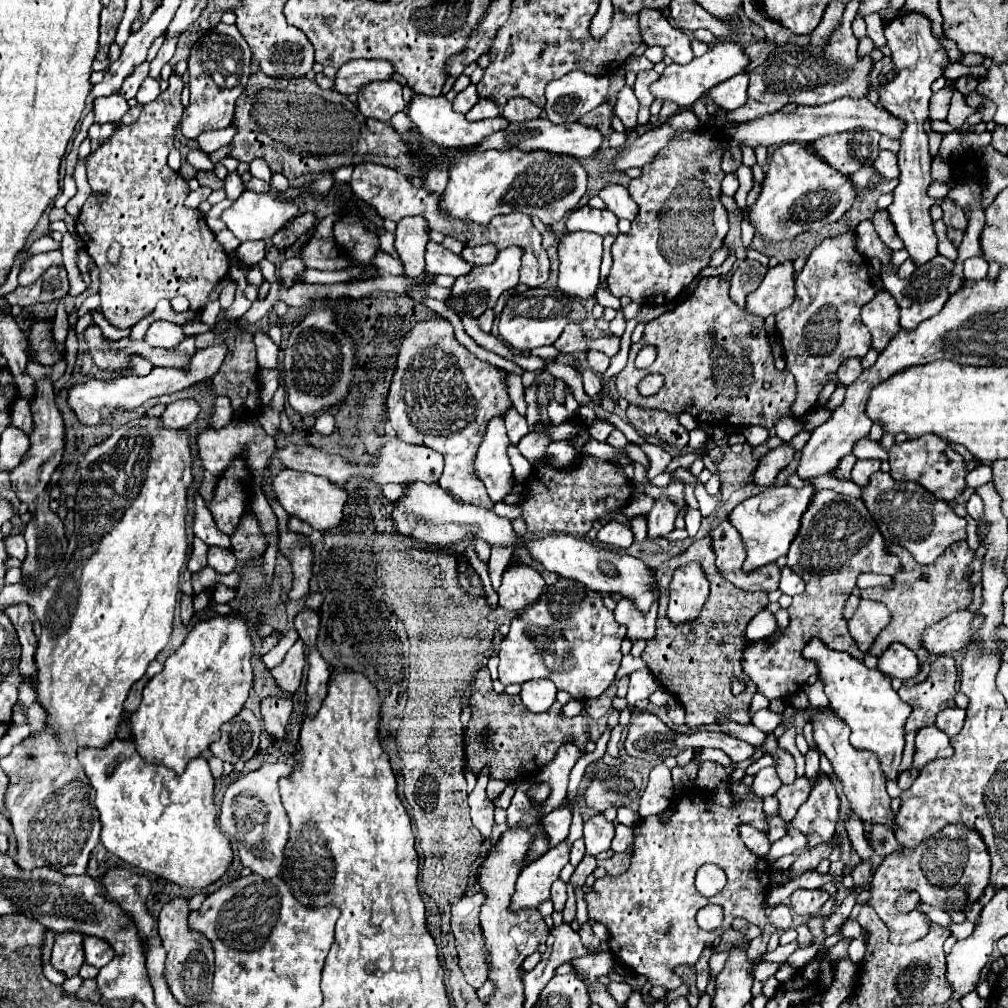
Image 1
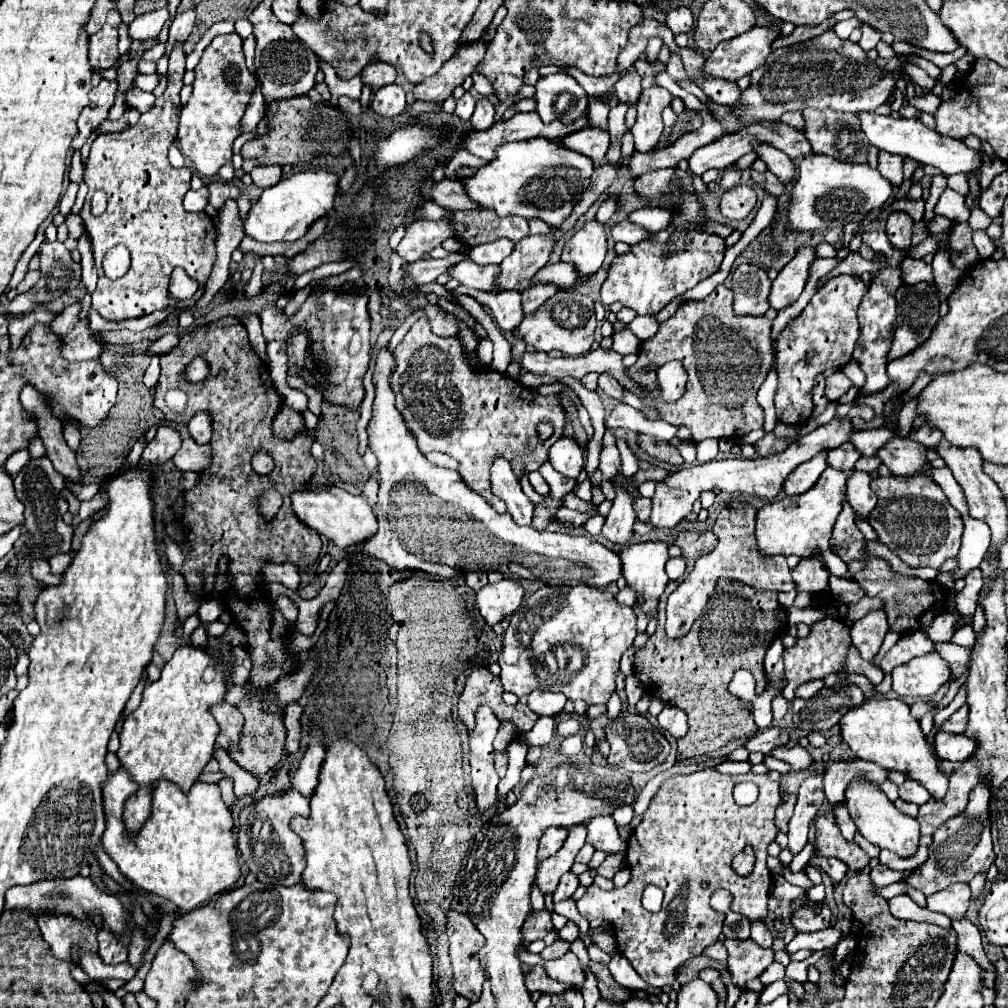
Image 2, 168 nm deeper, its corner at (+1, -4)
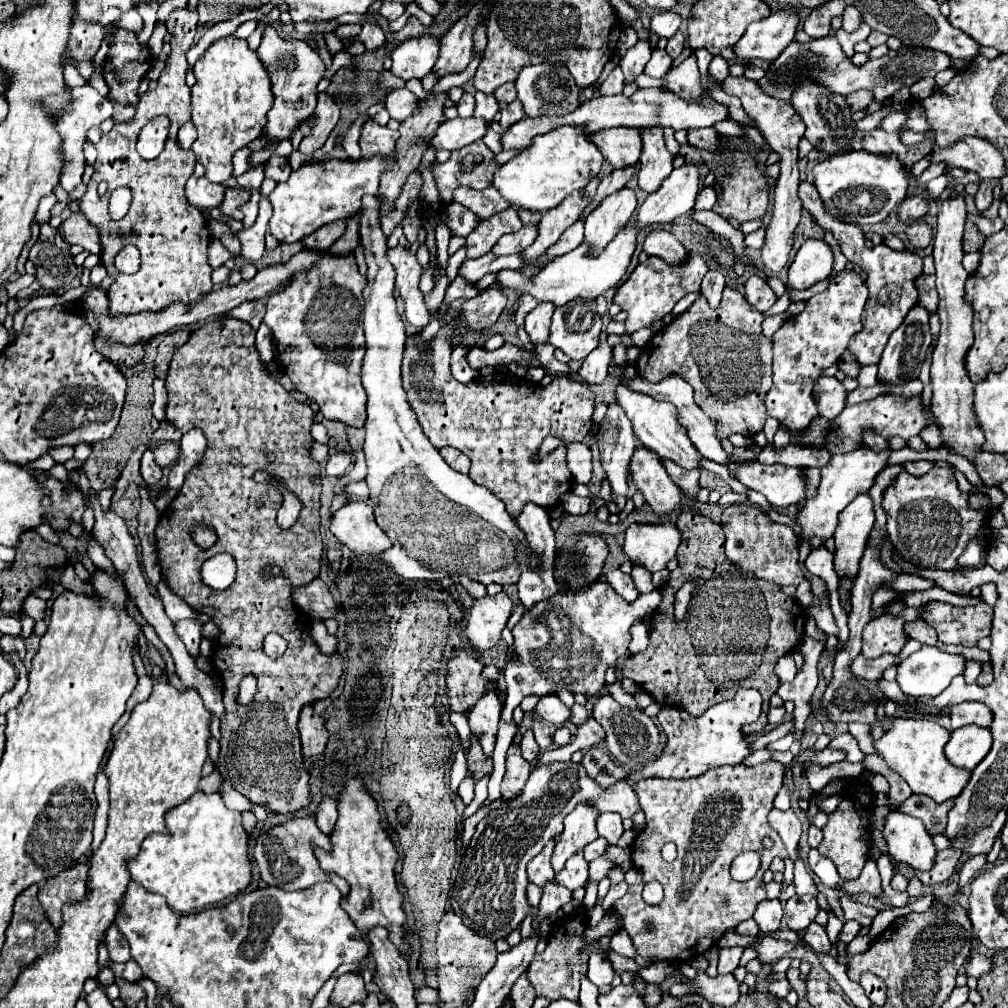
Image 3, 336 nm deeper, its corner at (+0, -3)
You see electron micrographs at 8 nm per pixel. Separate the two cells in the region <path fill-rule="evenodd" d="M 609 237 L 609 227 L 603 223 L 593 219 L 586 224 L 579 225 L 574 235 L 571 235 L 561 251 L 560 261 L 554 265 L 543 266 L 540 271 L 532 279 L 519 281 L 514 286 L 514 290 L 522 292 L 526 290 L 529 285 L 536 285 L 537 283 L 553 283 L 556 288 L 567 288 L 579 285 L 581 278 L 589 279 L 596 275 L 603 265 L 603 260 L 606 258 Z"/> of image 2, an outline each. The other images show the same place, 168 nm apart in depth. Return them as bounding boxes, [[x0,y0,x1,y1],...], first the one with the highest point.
[[560,219,609,279],[514,261,580,292]]

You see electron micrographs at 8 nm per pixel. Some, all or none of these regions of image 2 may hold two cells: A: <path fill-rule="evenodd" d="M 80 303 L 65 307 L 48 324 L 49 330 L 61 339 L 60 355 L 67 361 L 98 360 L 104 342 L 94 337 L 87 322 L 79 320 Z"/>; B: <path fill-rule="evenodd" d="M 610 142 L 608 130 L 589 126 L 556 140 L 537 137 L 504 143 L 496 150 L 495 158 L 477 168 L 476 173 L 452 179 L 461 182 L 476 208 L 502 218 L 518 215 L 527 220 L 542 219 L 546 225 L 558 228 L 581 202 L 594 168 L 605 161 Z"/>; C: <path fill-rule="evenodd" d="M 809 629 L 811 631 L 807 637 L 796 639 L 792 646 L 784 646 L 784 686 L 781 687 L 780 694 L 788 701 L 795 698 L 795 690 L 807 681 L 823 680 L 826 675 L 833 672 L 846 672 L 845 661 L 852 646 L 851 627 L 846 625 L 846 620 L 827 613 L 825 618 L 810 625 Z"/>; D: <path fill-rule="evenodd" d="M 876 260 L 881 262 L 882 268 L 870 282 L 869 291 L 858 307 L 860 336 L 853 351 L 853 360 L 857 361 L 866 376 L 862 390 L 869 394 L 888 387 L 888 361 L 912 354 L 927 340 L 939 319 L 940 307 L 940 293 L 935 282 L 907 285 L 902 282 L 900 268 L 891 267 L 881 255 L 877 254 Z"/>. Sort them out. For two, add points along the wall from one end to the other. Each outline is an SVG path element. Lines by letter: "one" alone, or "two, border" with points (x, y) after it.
A: one
B: two, border (555, 140), (566, 148), (584, 154), (592, 160), (595, 166)
C: one
D: two, border (902, 282), (894, 293), (896, 325), (893, 328), (892, 342), (887, 355), (889, 360)

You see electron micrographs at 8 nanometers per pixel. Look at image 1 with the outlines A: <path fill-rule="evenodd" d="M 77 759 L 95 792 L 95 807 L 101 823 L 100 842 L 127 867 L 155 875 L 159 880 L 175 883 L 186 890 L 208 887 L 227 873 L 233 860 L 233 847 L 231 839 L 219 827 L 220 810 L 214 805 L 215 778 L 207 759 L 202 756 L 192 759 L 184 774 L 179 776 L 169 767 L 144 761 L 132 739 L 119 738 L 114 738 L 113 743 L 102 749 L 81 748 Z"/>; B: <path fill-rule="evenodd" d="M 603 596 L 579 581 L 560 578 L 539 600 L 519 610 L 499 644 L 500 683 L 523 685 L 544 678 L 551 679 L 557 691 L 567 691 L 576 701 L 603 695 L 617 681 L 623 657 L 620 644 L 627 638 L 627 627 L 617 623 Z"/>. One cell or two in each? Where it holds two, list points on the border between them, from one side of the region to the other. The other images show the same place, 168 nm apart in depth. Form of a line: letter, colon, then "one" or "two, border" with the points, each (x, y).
A: one
B: one

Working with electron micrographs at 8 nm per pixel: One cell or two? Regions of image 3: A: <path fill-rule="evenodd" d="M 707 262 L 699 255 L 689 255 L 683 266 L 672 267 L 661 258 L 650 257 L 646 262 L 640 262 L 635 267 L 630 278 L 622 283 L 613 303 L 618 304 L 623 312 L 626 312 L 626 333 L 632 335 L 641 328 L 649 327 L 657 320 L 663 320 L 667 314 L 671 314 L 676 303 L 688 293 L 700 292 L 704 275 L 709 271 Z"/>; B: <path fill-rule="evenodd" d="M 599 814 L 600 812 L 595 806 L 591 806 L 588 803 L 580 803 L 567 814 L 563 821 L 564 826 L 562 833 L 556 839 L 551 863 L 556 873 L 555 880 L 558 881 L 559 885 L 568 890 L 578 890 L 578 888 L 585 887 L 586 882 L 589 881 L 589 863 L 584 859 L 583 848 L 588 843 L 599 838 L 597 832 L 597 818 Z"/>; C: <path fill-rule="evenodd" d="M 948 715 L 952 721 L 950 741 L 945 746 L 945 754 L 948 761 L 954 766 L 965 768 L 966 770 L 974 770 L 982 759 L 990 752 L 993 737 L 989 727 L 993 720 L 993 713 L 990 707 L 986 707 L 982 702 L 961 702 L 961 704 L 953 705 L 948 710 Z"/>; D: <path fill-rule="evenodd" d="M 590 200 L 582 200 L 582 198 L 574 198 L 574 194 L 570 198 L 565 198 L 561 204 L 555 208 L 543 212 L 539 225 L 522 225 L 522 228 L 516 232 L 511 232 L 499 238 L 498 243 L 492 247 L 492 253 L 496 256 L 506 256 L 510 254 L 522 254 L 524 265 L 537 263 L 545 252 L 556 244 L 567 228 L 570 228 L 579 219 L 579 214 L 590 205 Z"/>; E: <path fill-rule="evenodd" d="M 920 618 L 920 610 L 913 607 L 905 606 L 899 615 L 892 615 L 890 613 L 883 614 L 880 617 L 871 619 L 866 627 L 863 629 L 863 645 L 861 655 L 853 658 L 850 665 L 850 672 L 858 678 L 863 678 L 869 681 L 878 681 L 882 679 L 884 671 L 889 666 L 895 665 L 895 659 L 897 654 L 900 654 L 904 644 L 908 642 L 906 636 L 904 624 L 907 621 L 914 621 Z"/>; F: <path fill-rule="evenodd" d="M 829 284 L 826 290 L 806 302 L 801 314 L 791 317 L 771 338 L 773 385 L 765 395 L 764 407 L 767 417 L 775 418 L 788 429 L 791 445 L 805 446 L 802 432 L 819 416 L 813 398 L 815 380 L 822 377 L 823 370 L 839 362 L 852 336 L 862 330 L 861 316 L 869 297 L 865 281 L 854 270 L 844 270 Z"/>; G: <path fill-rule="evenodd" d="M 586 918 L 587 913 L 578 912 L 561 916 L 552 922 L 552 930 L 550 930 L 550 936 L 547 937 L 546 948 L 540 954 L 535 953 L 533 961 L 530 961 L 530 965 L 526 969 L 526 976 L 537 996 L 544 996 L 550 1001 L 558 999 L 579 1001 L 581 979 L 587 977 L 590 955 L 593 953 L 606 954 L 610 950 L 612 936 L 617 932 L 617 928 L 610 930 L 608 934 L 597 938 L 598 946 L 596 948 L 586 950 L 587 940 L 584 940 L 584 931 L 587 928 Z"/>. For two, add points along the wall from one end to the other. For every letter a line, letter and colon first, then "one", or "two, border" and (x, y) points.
A: one
B: two, border (582, 850), (578, 849), (556, 873)
C: two, border (988, 728), (976, 724), (966, 724), (953, 730)
D: two, border (539, 225), (537, 235), (521, 253)
E: two, border (861, 655), (863, 654), (868, 658), (875, 658), (884, 653), (896, 655)
F: one
G: one

